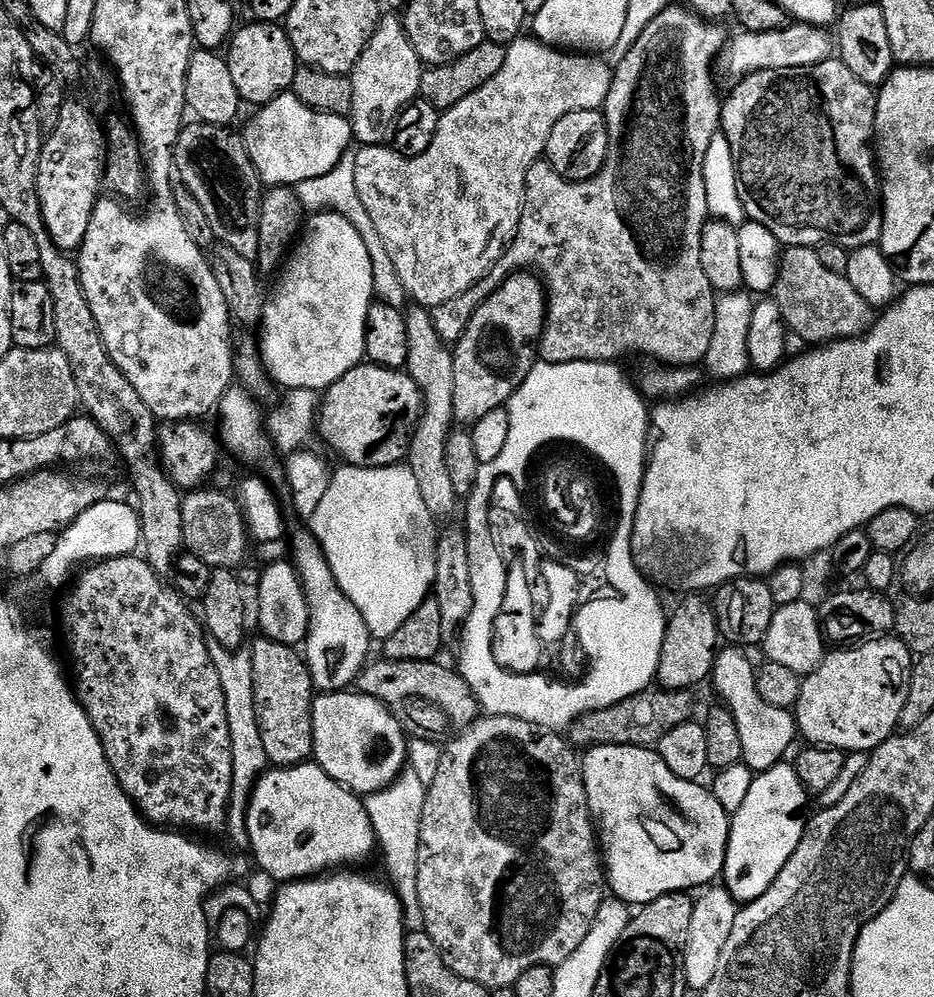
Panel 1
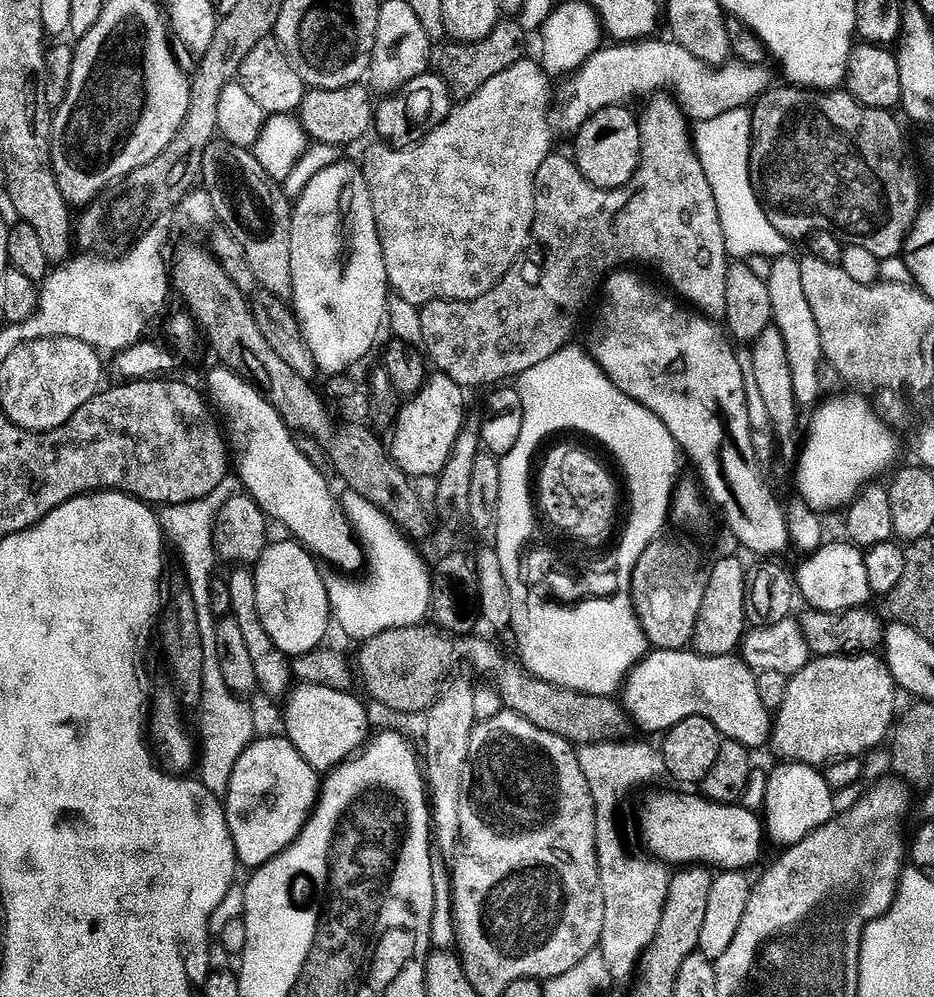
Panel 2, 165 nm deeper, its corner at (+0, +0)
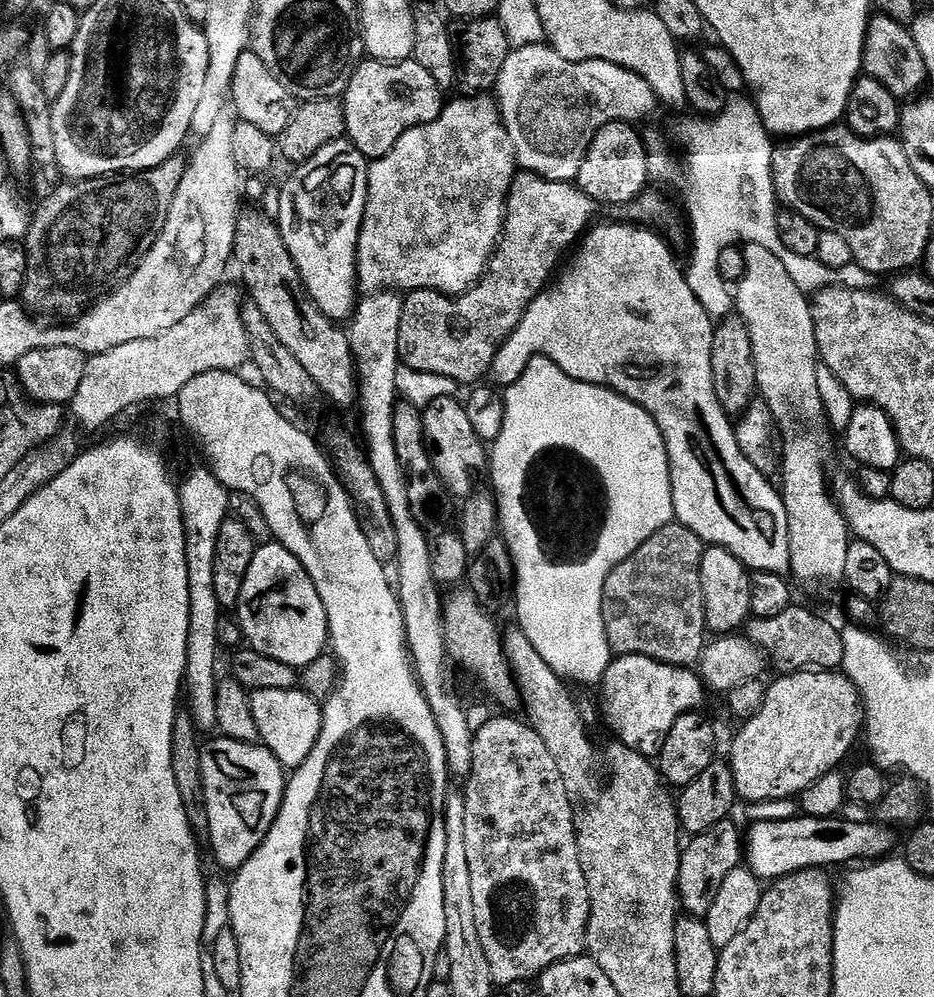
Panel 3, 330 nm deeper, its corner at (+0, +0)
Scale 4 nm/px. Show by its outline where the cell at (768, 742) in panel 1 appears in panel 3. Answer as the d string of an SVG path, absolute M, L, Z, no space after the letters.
M644 655L620 656L602 681L606 722L622 744L636 752L657 753L682 713L697 711L706 694L703 679L690 668L664 664Z

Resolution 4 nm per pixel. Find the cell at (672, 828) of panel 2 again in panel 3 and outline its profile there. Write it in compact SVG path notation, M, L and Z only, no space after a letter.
M805 814L797 820L760 820L746 832L746 864L752 867L758 879L775 882L781 876L792 876L795 872L805 872L807 868L828 870L831 864L848 864L851 860L872 862L893 853L897 833L888 825L872 820L840 819Z

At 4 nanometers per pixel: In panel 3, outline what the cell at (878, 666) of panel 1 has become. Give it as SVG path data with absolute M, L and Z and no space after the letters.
M805 670L802 672L789 672L779 677L781 680L771 681L768 684L768 693L766 694L766 702L762 702L762 710L758 710L758 714L754 714L754 718L743 721L740 733L736 736L736 741L732 744L732 757L730 763L732 773L736 782L736 794L741 801L749 800L752 804L764 804L767 800L776 800L772 802L784 802L780 800L788 800L791 796L807 793L812 785L818 783L827 772L839 769L840 763L848 756L848 751L856 744L856 739L861 739L862 729L866 724L865 708L861 699L861 692L856 688L854 682L844 675L840 670Z

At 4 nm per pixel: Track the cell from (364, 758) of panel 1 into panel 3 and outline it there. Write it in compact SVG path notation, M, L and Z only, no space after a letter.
M299 687L290 690L258 690L251 693L250 699L263 747L269 748L286 770L301 768L320 741L320 731L324 726L321 701L315 700L309 692Z

